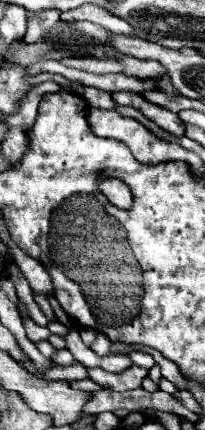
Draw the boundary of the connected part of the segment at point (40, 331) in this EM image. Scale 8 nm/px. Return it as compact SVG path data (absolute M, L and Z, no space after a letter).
M28 316L22 318L22 324L24 324L26 334L28 334L28 338L30 338L32 342L40 342L40 340L46 340L46 338L50 336L50 330L48 330L48 328L42 328L42 326L34 324L34 320L30 320Z

